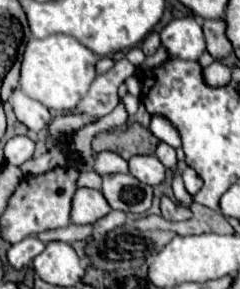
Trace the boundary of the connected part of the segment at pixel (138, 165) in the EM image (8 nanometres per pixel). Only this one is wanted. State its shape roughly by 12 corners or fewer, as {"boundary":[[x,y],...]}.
{"boundary":[[155,155],[129,159],[131,175],[151,187],[167,169]]}

